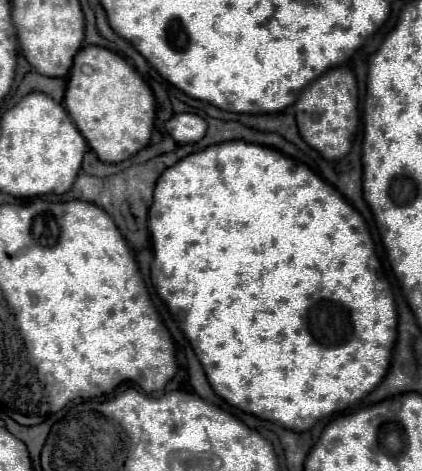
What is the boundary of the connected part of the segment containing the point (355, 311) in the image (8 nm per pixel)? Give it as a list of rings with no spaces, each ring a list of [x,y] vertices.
[[[242,140],[208,146],[164,170],[154,190],[148,226],[154,252],[152,284],[190,346],[194,348],[212,390],[230,406],[236,406],[242,412],[254,414],[262,420],[282,424],[288,430],[306,432],[320,418],[342,412],[350,408],[350,404],[354,404],[356,400],[370,394],[380,384],[384,374],[387,374],[390,354],[398,334],[398,316],[390,284],[385,275],[382,276],[382,270],[378,270],[380,262],[376,258],[371,235],[360,212],[354,210],[334,186],[316,176],[306,164],[296,162],[268,146],[258,146]]]

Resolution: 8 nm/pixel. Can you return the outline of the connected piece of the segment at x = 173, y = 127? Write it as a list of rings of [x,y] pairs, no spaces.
[[[176,114],[166,122],[166,132],[178,144],[194,144],[206,134],[206,122],[196,114]]]

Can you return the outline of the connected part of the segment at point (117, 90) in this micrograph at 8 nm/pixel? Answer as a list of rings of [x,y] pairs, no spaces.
[[[84,46],[70,70],[64,106],[102,162],[122,162],[142,150],[152,134],[154,94],[142,76],[118,54]]]

